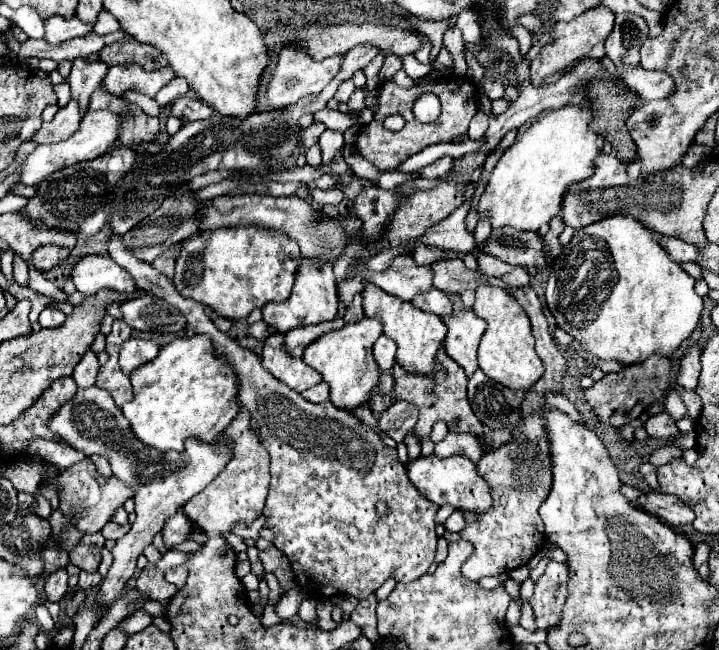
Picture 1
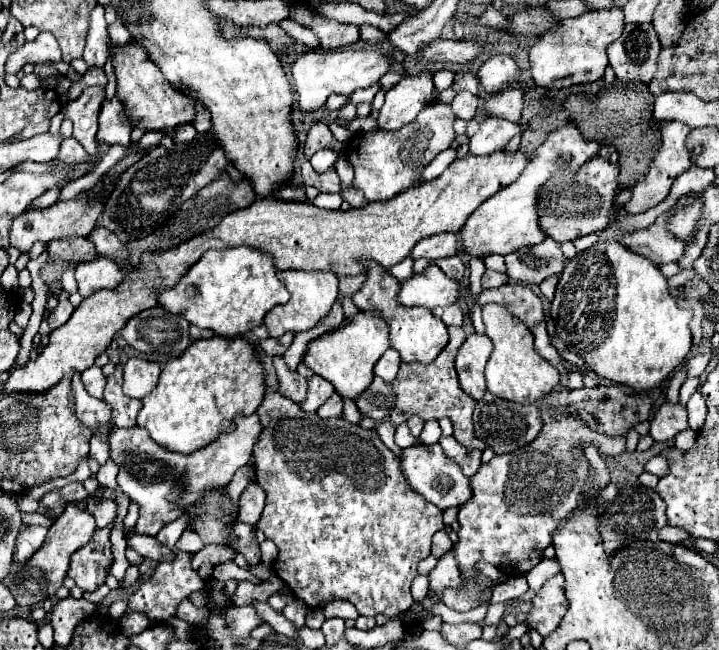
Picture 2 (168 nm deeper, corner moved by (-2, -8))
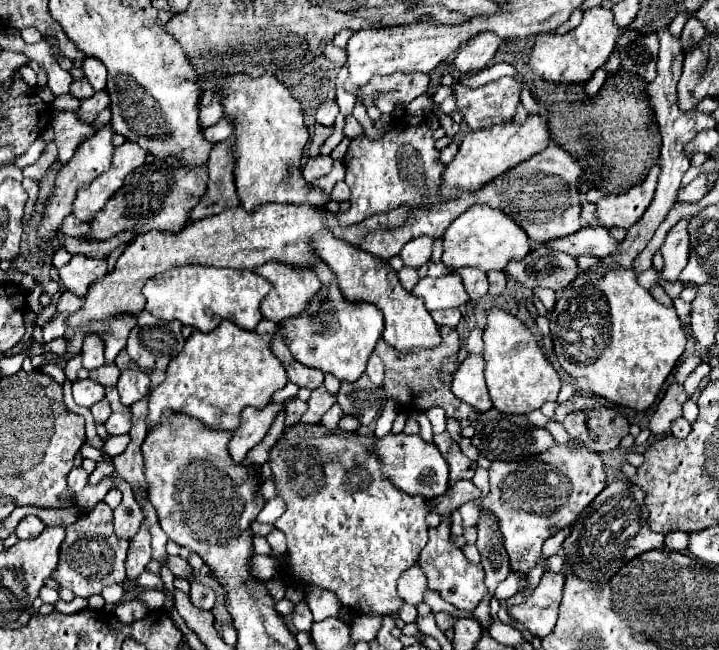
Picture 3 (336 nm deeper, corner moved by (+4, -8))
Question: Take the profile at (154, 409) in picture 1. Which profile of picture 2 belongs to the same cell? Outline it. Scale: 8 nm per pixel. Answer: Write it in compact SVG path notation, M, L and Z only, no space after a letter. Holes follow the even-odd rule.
M214 336L208 340L192 342L178 358L164 364L156 388L142 398L142 410L138 412L138 426L146 428L150 438L170 452L192 454L204 448L218 436L218 432L234 430L234 418L238 414L250 416L256 412L264 396L264 366L258 362L254 344L246 338L222 338Z

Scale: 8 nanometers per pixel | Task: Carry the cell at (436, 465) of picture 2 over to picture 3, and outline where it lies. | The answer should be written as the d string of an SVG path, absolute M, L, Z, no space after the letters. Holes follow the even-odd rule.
M386 434L384 438L376 438L376 456L382 462L382 474L396 488L406 494L420 494L424 498L440 496L448 490L448 464L440 456L438 448L432 442L424 442L418 434L406 436L402 434Z

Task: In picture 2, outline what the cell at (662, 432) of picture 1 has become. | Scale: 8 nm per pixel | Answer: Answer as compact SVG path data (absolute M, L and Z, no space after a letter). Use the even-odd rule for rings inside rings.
M662 404L656 412L654 420L650 422L650 436L656 442L668 442L672 440L680 430L688 428L686 420L686 408L680 404Z

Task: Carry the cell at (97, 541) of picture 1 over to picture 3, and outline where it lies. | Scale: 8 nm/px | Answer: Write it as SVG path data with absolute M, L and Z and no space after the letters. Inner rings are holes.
M98 502L90 512L82 514L72 526L66 526L66 538L60 546L60 562L52 572L52 578L62 586L70 588L80 598L100 594L102 588L122 584L126 578L124 562L128 554L128 540L114 534L112 508L106 502Z

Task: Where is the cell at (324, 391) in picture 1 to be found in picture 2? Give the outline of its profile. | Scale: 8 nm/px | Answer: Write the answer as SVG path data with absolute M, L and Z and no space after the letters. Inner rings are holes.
M332 394L320 408L318 408L318 416L322 418L330 418L330 416L340 416L342 414L342 398L338 394Z

